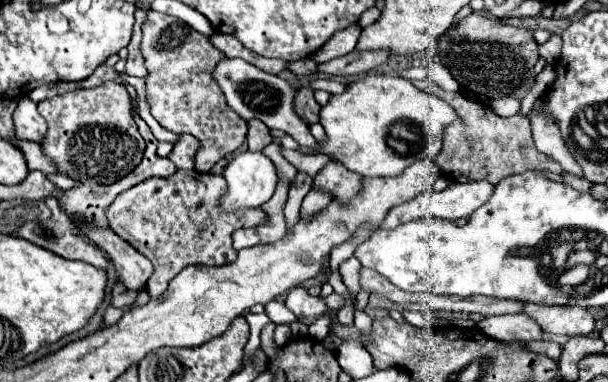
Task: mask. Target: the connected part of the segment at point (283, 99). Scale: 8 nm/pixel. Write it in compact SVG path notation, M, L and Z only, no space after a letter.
M223 58L215 70L213 78L223 90L227 104L231 110L235 110L243 120L259 118L265 122L269 128L279 128L295 138L295 142L301 148L311 148L311 152L317 152L317 140L311 136L309 126L295 114L293 110L293 98L295 98L295 88L291 88L285 80L281 80L275 74L267 74L265 70L241 60L241 58Z

